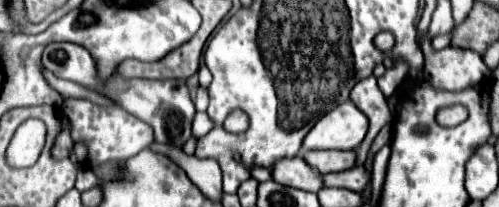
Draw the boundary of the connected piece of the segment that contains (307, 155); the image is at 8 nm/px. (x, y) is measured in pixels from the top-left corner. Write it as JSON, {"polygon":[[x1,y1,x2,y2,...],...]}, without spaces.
{"polygon":[[312,150,312,152,304,152,302,158,320,174,342,172,352,168,356,162,354,152,340,152,340,150]]}

